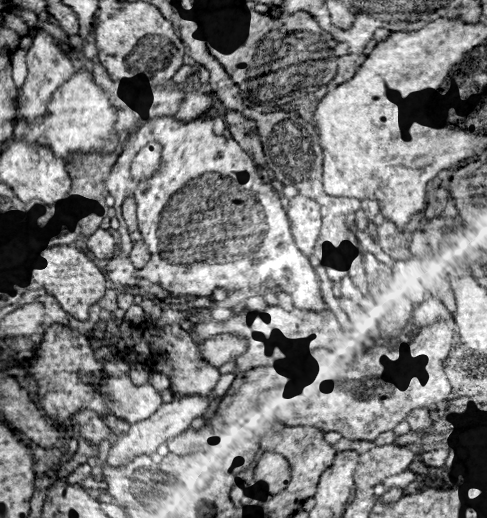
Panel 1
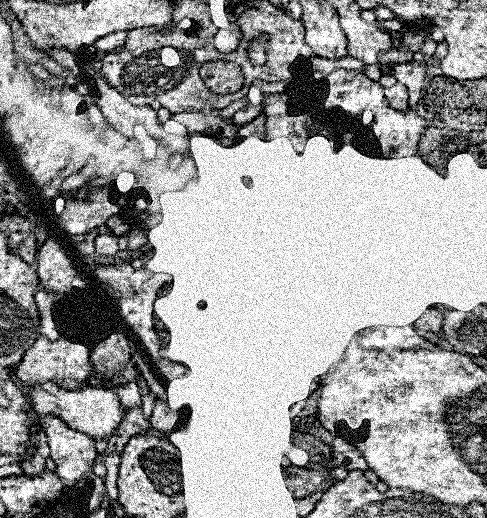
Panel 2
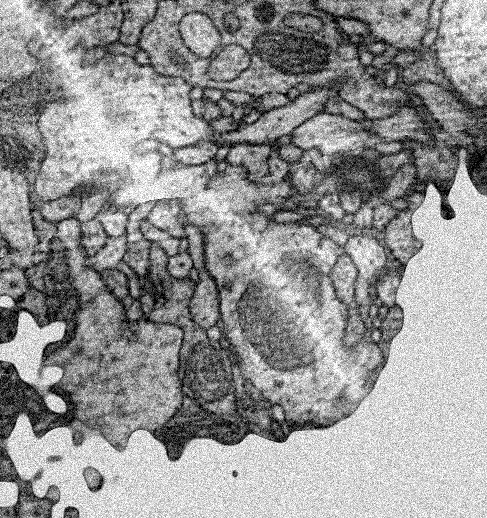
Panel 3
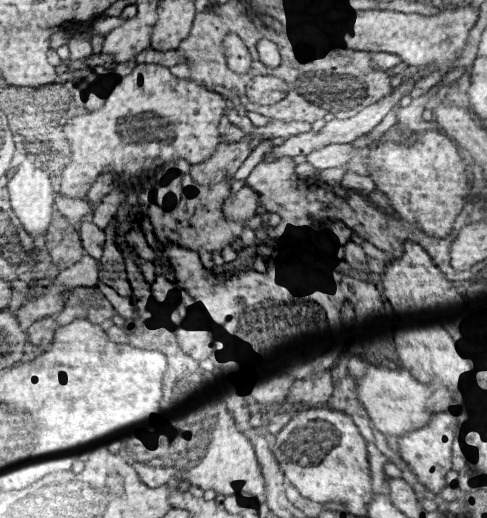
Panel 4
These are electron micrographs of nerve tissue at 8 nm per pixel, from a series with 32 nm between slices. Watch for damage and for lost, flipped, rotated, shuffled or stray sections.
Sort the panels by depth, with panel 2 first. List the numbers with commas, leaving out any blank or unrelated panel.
2, 4, 1, 3

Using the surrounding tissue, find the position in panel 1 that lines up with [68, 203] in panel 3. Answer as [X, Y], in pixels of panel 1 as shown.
[420, 318]

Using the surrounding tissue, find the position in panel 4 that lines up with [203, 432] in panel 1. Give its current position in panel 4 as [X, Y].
[273, 133]

